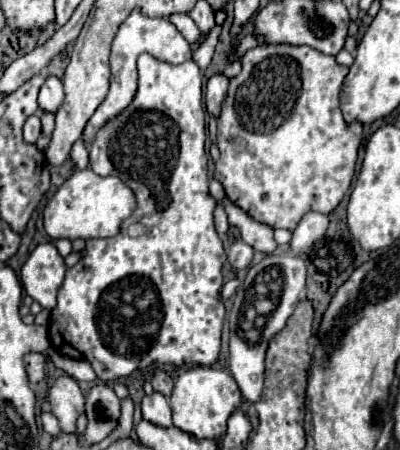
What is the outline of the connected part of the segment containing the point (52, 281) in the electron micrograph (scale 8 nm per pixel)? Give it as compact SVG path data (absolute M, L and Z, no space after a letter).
M47 242L37 246L21 268L21 282L25 292L43 308L57 306L57 292L65 278L65 264L55 244Z

